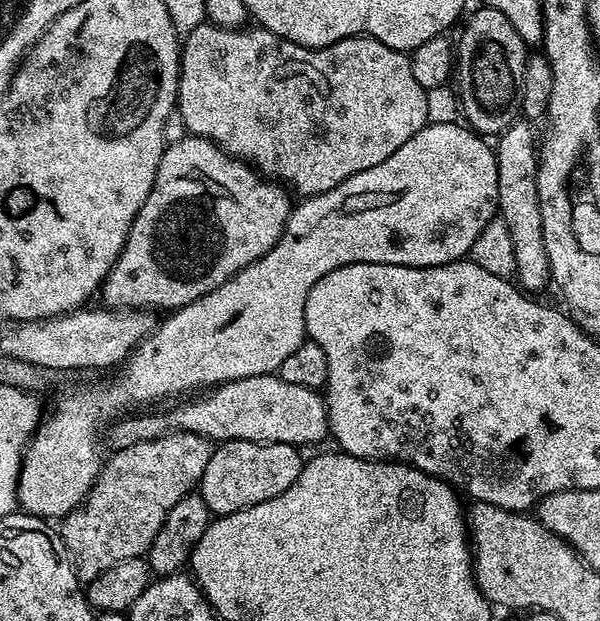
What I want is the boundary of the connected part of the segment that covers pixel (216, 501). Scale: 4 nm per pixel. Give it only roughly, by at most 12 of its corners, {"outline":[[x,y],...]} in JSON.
{"outline":[[225,440],[197,494],[215,516],[285,494],[294,444]]}

